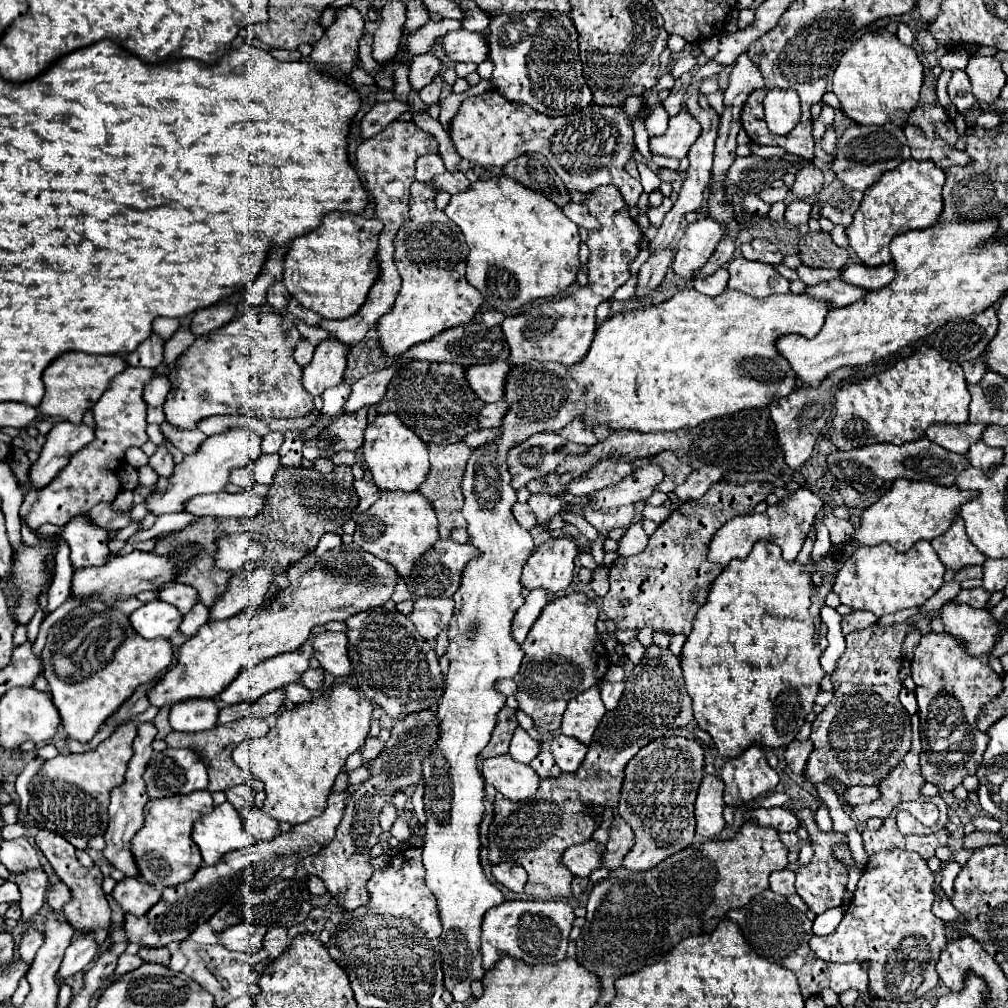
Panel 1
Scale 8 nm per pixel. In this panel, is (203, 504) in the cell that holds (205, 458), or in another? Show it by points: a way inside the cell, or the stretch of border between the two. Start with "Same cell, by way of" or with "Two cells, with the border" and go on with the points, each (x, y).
Two cells, with the border (185, 510), (186, 501), (189, 501), (192, 497), (201, 494), (214, 494), (225, 491)

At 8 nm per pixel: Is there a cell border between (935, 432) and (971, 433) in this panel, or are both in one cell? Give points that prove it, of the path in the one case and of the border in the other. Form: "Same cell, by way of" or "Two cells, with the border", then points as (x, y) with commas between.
Same cell, by way of (953, 434)

